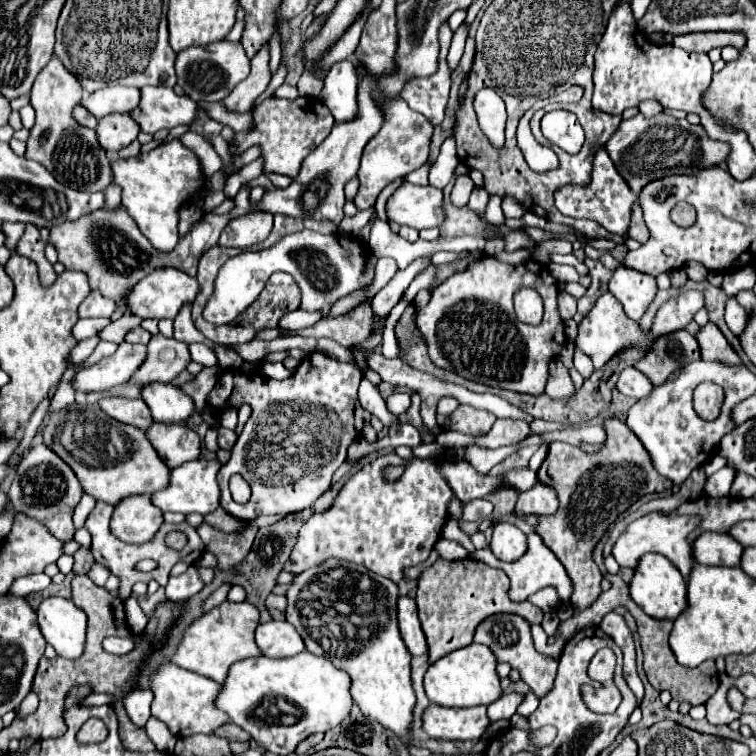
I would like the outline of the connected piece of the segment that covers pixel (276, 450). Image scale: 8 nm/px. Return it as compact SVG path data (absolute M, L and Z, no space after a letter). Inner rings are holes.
M314 351L308 353L306 359L300 361L298 369L288 379L270 379L260 373L244 373L242 369L222 369L216 381L216 387L210 391L206 399L206 411L222 413L228 407L238 409L240 405L250 405L252 415L238 437L236 445L232 447L232 459L222 465L218 473L218 485L220 485L220 507L240 519L240 521L252 521L260 515L288 515L302 511L310 507L328 487L334 471L344 463L348 445L360 435L364 423L370 419L370 413L362 409L358 401L358 385L362 381L360 371L350 363L340 363L330 359L328 355ZM238 473L242 475L252 489L252 497L246 505L240 505L232 499L228 481L230 477Z

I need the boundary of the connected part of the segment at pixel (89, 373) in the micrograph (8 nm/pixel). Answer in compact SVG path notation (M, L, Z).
M122 343L114 355L104 357L94 367L80 371L74 379L74 385L82 393L110 389L114 385L126 383L144 363L144 359L146 359L146 345Z

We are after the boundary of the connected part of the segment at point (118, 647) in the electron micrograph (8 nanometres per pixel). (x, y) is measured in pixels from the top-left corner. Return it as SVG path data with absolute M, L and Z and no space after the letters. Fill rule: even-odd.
M106 637L104 639L104 649L108 653L130 653L134 649L134 641L128 637Z

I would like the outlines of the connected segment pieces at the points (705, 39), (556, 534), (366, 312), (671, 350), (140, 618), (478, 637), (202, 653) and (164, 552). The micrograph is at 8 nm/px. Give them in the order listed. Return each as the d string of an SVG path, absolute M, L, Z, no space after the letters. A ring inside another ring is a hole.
M688 33L674 37L674 47L680 47L684 51L696 51L696 53L708 53L712 47L724 47L734 45L738 49L744 47L744 37L740 33Z
M616 417L606 419L604 431L606 431L604 447L596 453L584 453L578 447L570 447L566 443L552 443L544 463L538 469L548 471L548 485L554 487L558 493L560 511L552 517L540 517L536 533L544 539L546 547L554 551L554 555L560 559L560 563L566 567L566 573L570 575L574 587L572 591L574 611L584 611L602 593L600 589L602 575L596 563L592 561L592 549L608 529L610 515L614 521L642 495L672 489L672 481L664 479L662 475L658 477L658 471L654 469L648 451L644 449L640 439L626 427L626 423L622 423Z
M370 301L362 303L360 307L348 311L346 315L334 317L334 319L320 319L316 325L300 331L284 331L284 337L328 337L342 347L354 347L356 343L362 343L372 333L372 307Z
M678 329L654 339L652 347L646 349L644 357L636 361L634 367L642 371L654 385L660 385L672 371L680 369L680 363L692 363L698 359L700 349L696 337L686 329Z
M131 596L125 602L125 608L127 623L136 635L140 635L146 627L148 620L140 608L137 599Z
M496 613L496 615L486 617L482 623L478 623L478 627L474 631L474 641L490 647L490 651L494 653L494 657L496 657L498 663L510 663L512 669L518 669L520 675L522 675L522 681L528 683L530 689L538 697L546 695L552 689L552 683L554 683L554 677L556 677L558 659L546 657L546 655L542 655L542 653L538 653L534 649L532 635L530 635L530 625L520 615Z
M228 603L214 607L206 615L198 617L182 635L180 645L176 647L176 653L172 655L172 663L194 671L198 675L204 675L208 679L214 679L216 683L224 683L228 675L228 667L240 659L256 657L260 655L260 649L254 643L254 627L258 627L258 609L250 603Z
M98 501L96 507L94 507L94 511L90 513L90 517L88 517L88 521L86 521L86 529L88 529L90 535L92 535L92 555L94 555L96 563L108 567L108 571L120 579L118 595L120 595L122 601L128 599L128 595L130 595L130 591L132 591L132 585L138 583L138 581L148 583L150 579L154 579L154 581L158 581L158 585L166 587L170 569L172 569L178 561L188 561L188 563L194 565L194 563L198 561L198 555L204 553L204 543L202 543L202 539L198 537L196 529L190 527L186 521L184 521L184 523L178 523L178 525L168 525L168 523L164 523L164 525L158 529L158 533L154 535L154 539L150 539L148 543L132 545L132 543L124 543L124 541L120 541L118 537L112 535L110 527L108 527L110 517L112 517L112 505ZM170 529L178 529L178 531L182 531L182 533L188 535L188 545L186 545L182 551L172 551L172 549L164 547L164 533L168 533ZM140 559L156 559L156 561L158 561L158 569L154 569L154 571L150 571L150 573L140 573L140 571L136 571L134 565L136 565Z

